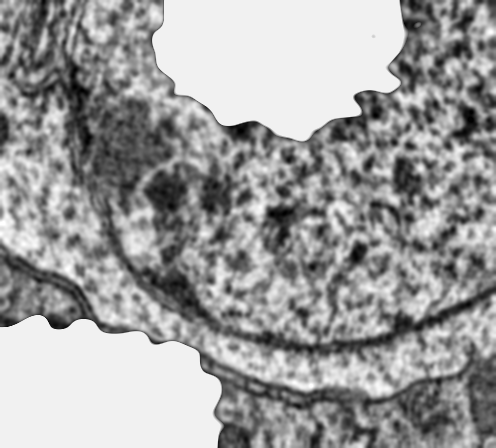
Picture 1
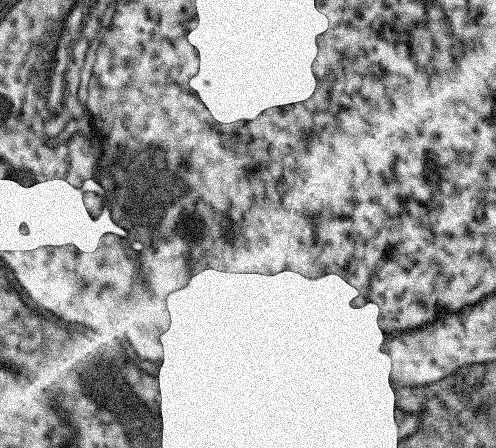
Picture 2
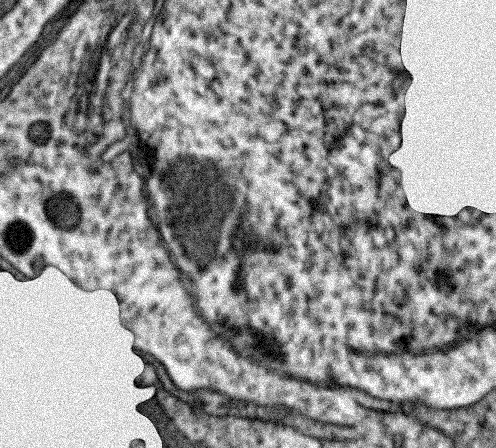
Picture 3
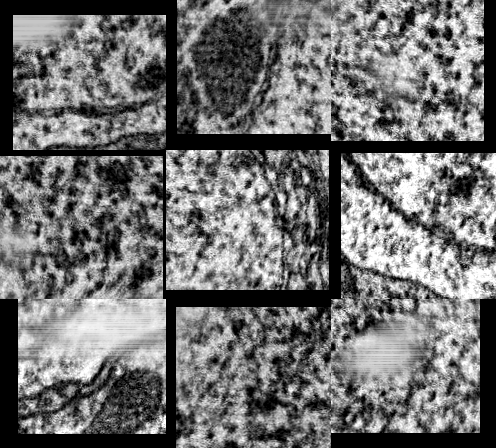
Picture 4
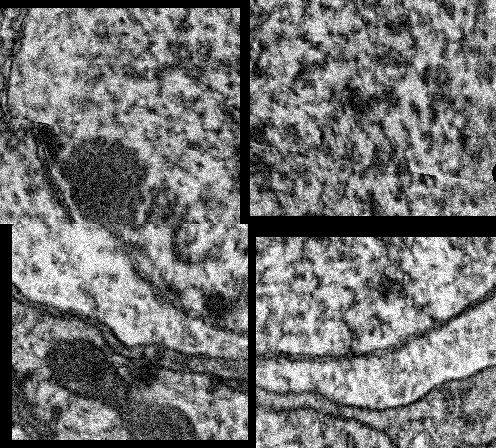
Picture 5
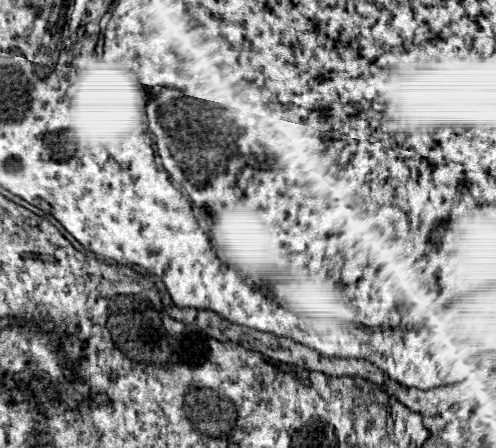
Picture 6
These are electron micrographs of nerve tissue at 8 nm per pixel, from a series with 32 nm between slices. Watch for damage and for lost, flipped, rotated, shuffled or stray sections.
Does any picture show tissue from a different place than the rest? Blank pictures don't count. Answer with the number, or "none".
none

